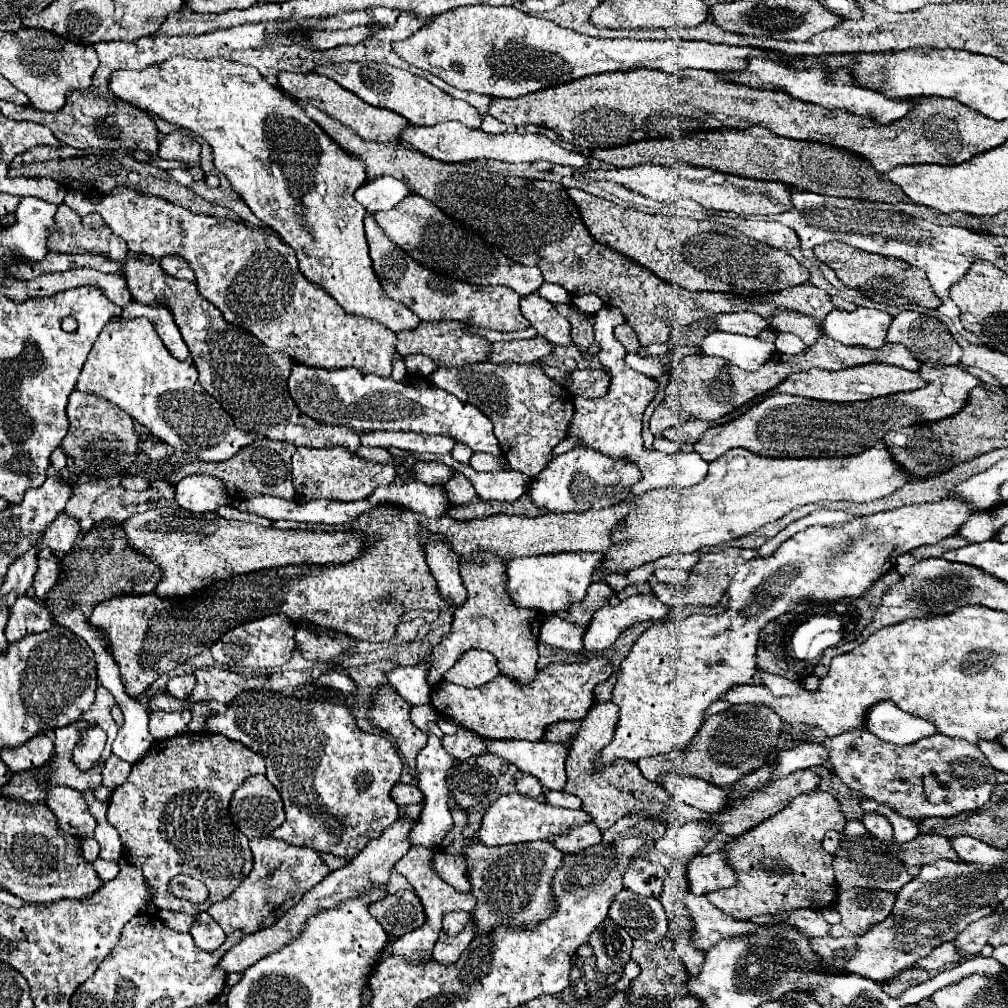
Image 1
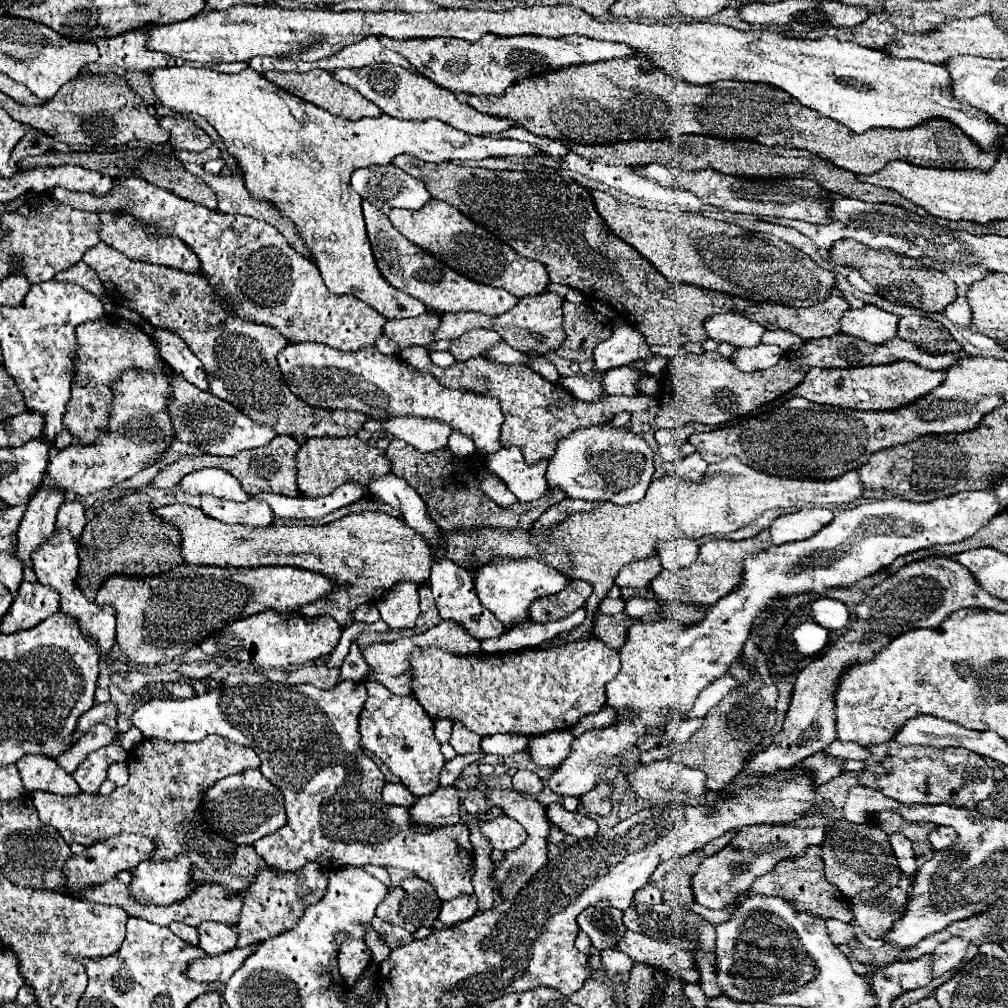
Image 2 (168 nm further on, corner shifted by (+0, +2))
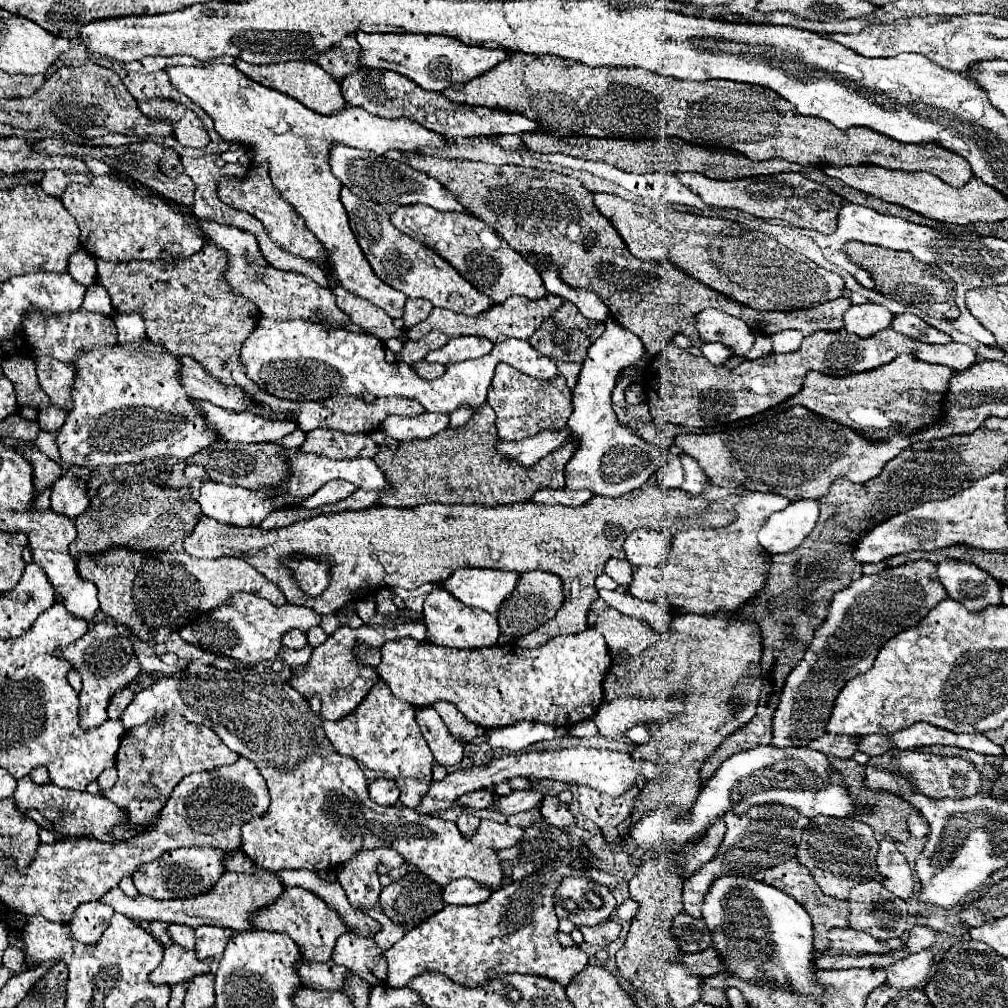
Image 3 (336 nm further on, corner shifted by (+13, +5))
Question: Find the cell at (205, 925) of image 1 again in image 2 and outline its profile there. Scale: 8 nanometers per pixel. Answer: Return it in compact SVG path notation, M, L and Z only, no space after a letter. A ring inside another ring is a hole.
M202 923L198 927L200 933L200 947L208 953L208 955L222 955L226 951L230 951L232 947L236 947L236 931L232 927L228 927L226 923Z

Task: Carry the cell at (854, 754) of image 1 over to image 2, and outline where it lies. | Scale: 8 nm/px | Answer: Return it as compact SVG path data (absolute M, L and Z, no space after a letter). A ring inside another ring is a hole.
M894 739L880 745L868 747L870 757L864 761L866 767L858 773L862 787L878 789L886 797L892 797L904 805L950 805L974 809L980 801L988 799L994 789L992 767L986 765L984 757L962 749L962 747L904 747Z

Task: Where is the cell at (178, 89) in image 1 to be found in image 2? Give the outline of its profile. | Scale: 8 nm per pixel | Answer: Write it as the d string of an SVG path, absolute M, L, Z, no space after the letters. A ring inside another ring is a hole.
M182 65L182 67L150 71L148 79L154 91L154 97L160 105L182 115L198 113L218 131L218 135L226 143L226 151L238 161L238 167L244 173L244 183L248 187L248 193L256 199L268 199L268 203L272 203L282 215L286 215L286 219L294 223L296 233L300 235L304 245L310 249L312 261L320 269L326 287L336 295L354 295L356 299L372 305L386 319L416 317L424 313L426 307L418 299L412 299L406 293L392 287L390 283L386 283L386 279L376 269L376 261L366 237L366 227L362 217L362 197L350 187L352 171L360 167L370 167L370 165L388 165L392 157L400 153L408 153L430 163L444 163L444 161L456 161L456 159L466 161L466 159L484 159L484 157L510 157L510 155L516 155L516 157L542 155L542 151L530 143L516 141L516 139L468 135L454 127L448 127L446 123L440 123L438 119L402 121L388 115L380 115L376 119L348 121L300 97L294 97L292 93L276 87L274 83L270 83L268 79L264 79L260 73L256 73L250 67L236 75L226 75L208 67Z

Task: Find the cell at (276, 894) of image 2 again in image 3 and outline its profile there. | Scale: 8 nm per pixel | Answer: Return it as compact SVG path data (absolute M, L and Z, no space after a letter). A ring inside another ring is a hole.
M285 888L285 892L275 900L275 904L271 904L269 908L263 908L263 912L259 910L253 916L253 926L257 930L289 934L295 940L295 944L301 948L301 952L313 962L331 960L331 952L337 938L349 932L347 924L343 924L343 918L333 908L327 908L327 904L323 904L319 896L303 888Z

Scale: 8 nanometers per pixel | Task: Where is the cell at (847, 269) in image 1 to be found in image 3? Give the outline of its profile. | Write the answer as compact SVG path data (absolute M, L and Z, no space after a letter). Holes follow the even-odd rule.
M861 242L845 244L845 252L851 256L851 260L857 266L865 268L873 276L875 288L879 292L883 292L889 300L895 300L905 306L915 306L921 312L934 318L955 320L960 315L955 303L955 294L951 294L954 292L951 278L947 274L943 274L941 268L915 260L915 256L911 256L911 252L887 250L881 246L869 246L869 244L861 244Z

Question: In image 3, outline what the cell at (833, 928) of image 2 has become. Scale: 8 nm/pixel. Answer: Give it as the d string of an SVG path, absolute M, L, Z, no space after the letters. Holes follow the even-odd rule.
M833 928L829 932L831 948L841 952L861 952L861 954L889 954L893 948L881 944L871 938L867 932L859 932L853 928Z

